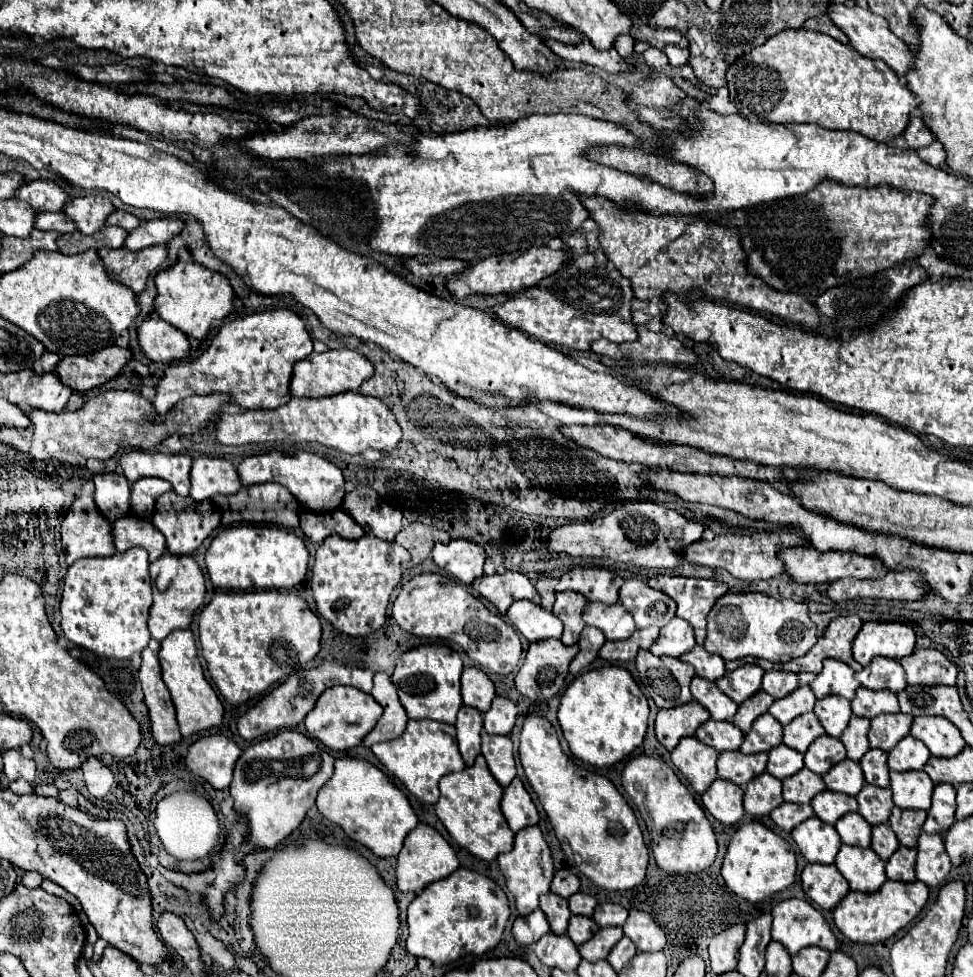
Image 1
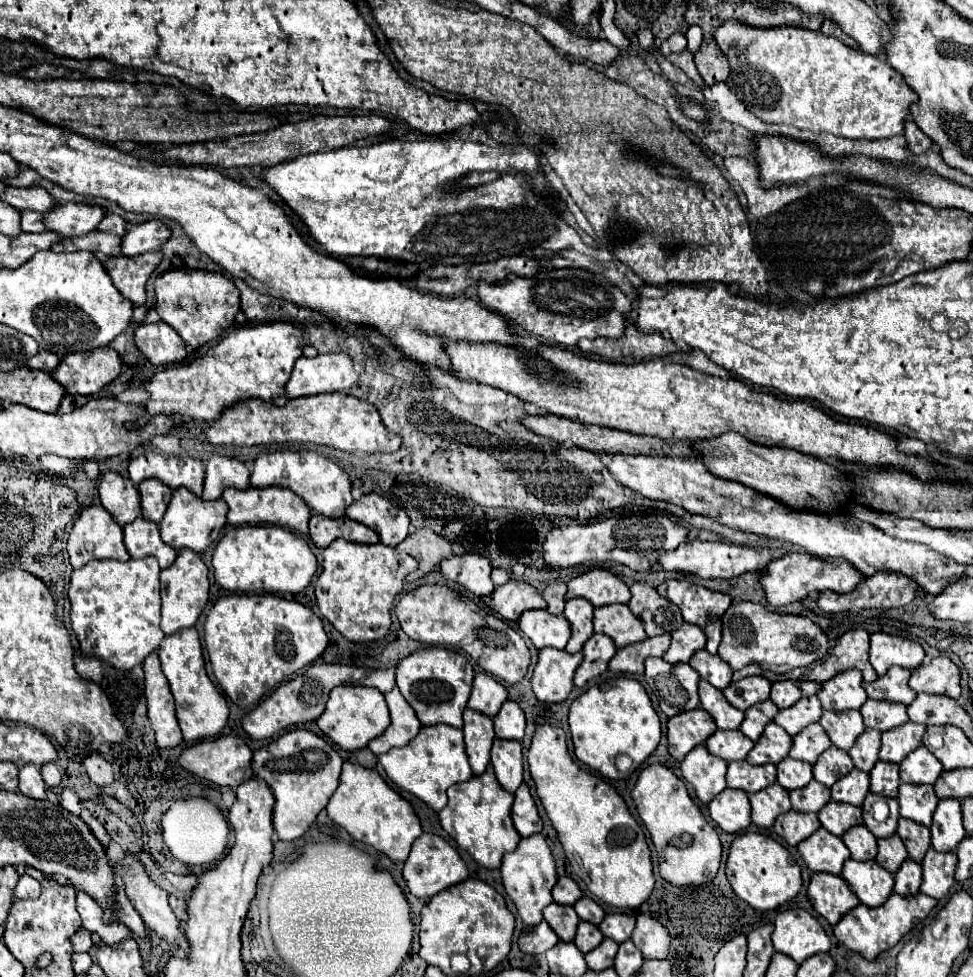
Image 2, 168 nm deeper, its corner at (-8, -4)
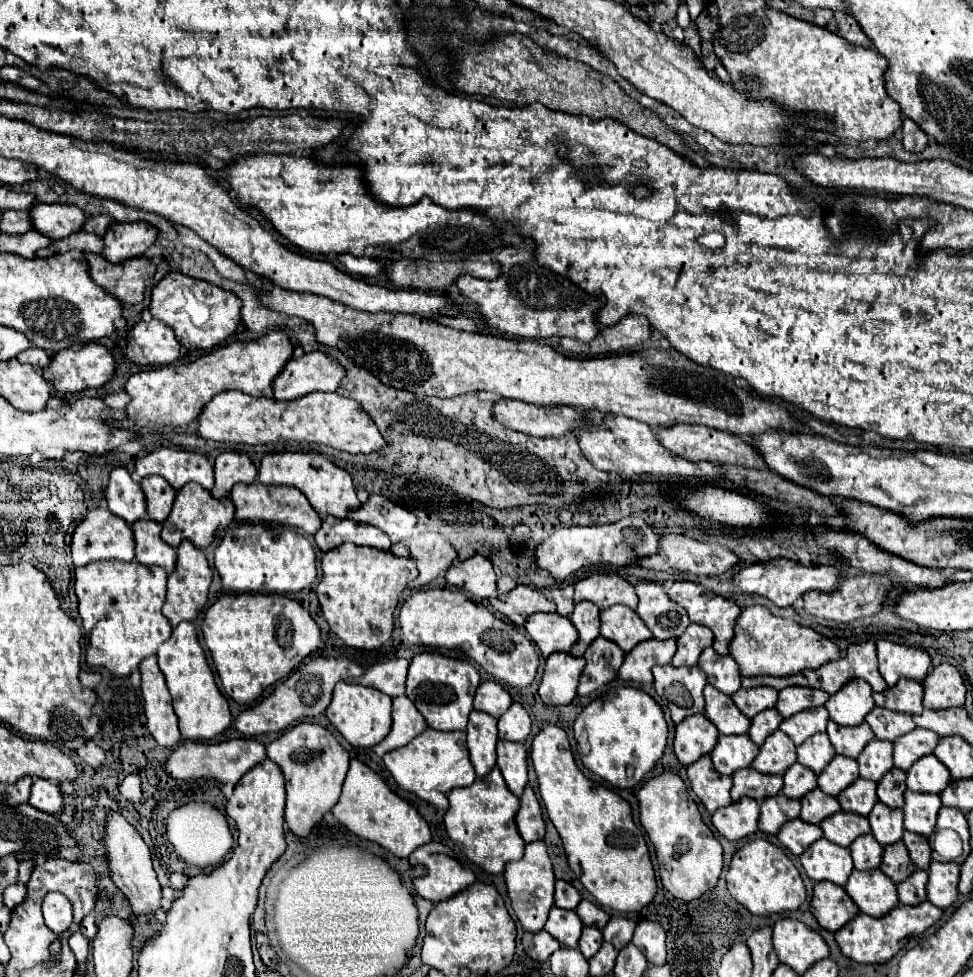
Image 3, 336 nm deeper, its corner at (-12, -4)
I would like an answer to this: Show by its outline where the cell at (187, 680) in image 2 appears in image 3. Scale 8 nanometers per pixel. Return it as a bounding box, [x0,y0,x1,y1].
[156,621,232,741]

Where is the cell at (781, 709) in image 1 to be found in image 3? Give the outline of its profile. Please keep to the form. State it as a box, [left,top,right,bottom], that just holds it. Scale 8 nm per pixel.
[780,707,828,743]

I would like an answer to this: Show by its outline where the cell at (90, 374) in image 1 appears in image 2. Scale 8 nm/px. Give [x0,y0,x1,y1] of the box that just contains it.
[52,347,120,395]

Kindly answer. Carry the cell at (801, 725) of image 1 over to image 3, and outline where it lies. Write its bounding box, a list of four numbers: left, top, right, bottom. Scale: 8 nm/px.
[798,731,836,773]

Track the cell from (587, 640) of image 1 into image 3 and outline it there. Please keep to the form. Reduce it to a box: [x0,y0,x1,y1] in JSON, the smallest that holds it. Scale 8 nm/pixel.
[578,637,624,695]

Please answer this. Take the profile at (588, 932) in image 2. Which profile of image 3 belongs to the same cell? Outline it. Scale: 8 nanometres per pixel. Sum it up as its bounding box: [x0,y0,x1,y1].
[580,927,602,959]

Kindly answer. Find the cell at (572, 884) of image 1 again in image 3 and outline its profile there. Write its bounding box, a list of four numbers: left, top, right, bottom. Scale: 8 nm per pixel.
[554,881,580,909]

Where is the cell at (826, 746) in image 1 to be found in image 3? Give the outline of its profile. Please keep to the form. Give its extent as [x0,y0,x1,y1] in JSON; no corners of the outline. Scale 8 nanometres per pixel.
[818,755,858,797]

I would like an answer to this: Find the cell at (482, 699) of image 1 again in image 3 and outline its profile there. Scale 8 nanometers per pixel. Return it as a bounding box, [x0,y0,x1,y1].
[474,681,512,719]

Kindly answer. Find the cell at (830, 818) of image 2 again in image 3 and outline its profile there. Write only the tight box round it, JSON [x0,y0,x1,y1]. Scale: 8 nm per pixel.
[820,811,870,847]

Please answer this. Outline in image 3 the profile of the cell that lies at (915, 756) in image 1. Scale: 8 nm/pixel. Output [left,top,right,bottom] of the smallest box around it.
[906,755,950,793]

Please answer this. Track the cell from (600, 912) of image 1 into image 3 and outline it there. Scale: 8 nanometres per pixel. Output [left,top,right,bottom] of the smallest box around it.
[604,917,636,949]

